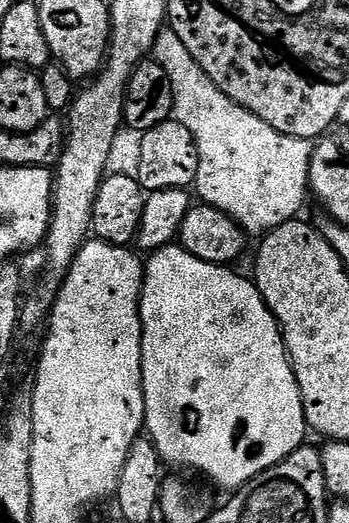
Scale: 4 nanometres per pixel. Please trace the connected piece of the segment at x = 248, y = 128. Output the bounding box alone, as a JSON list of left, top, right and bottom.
[151,26,315,238]

